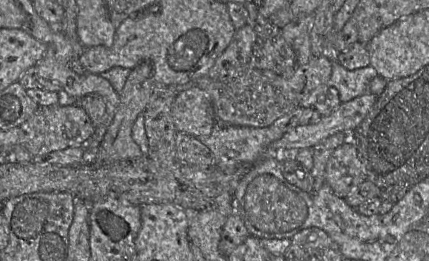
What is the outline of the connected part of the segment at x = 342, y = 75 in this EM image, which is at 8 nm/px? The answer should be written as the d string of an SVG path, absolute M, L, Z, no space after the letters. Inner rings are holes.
M335 56L327 85L337 89L341 102L348 102L367 93L369 83L375 76L379 75L370 65L348 70L337 61Z

